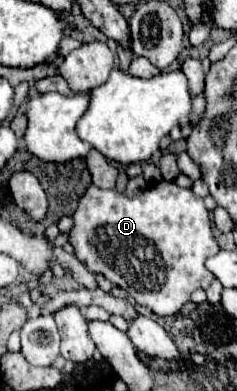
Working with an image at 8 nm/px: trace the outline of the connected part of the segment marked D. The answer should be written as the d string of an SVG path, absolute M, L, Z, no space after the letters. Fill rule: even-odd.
M161 181L137 197L129 199L119 195L115 189L99 189L89 185L73 213L75 227L71 229L71 243L75 247L75 257L85 263L91 273L103 273L111 283L121 289L129 289L133 299L151 309L159 317L173 317L189 301L195 289L207 289L215 275L207 271L207 257L219 253L219 245L213 237L211 219L203 205L203 199L193 195L191 189L181 189L175 183Z

